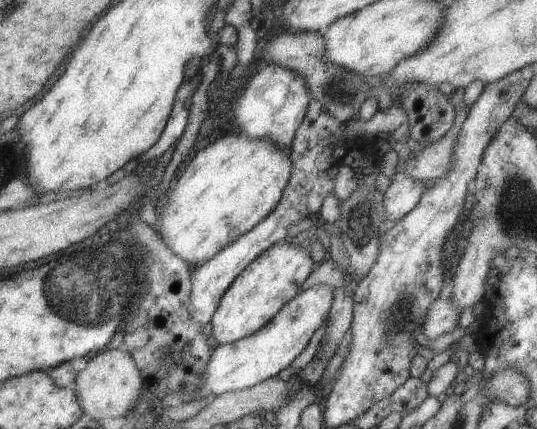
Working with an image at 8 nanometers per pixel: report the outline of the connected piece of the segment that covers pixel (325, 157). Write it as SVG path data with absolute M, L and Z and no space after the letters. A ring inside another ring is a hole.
M310 99L303 120L293 133L289 148L292 169L282 195L265 218L262 218L247 232L223 247L208 261L202 262L190 278L189 314L201 326L210 322L219 299L235 277L260 252L287 238L288 228L309 214L319 213L321 202L334 189L334 180L340 166L348 166L357 171L374 152L374 137L367 132L357 132L345 136L345 126L331 116L316 100Z

